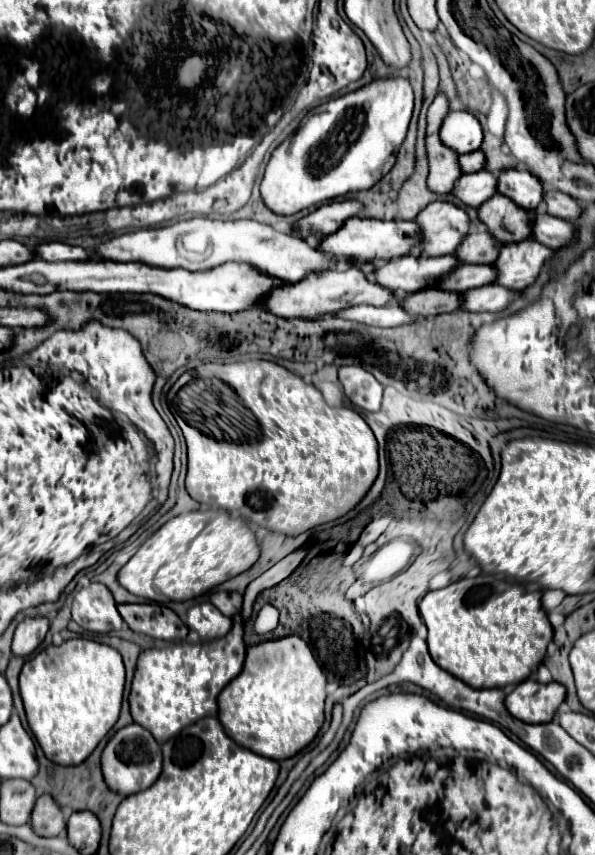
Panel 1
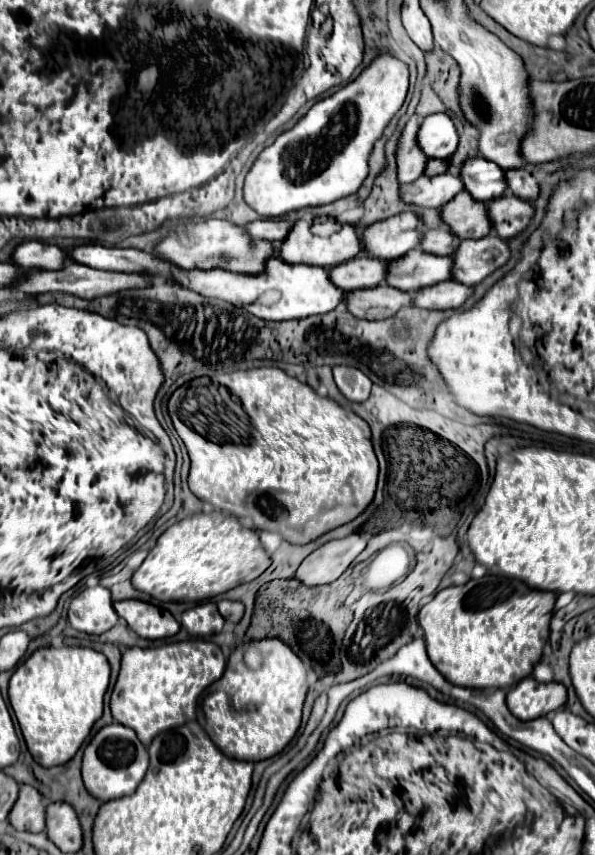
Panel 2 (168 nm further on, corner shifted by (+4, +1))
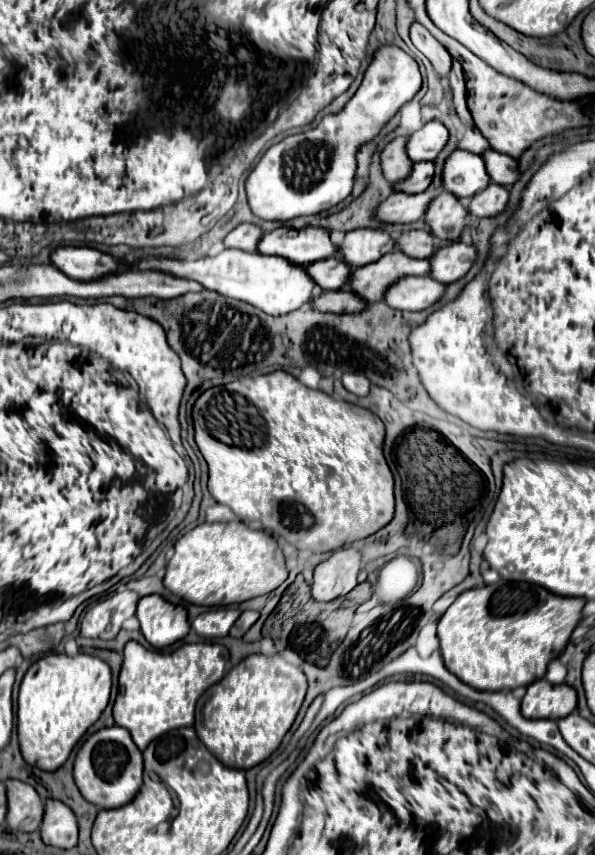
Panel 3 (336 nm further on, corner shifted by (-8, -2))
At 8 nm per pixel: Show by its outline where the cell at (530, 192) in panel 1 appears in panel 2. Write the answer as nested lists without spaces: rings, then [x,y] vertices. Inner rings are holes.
[[[484,157],[468,159],[462,167],[462,179],[472,197],[482,203],[490,203],[492,199],[502,197],[508,189],[504,183],[504,171]]]

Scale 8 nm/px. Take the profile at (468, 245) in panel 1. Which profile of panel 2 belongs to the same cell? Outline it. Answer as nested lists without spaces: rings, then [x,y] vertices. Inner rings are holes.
[[[432,229],[424,233],[422,249],[434,255],[454,255],[458,239],[448,229]]]

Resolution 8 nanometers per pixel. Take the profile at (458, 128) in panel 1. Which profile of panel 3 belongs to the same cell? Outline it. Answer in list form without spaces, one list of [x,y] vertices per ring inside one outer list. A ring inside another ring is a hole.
[[[432,120],[408,136],[406,142],[408,158],[412,158],[412,162],[434,160],[438,152],[444,148],[446,140],[448,140],[448,130],[440,122]]]

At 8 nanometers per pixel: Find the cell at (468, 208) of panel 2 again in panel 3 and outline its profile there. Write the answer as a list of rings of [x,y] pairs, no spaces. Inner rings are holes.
[[[440,192],[432,206],[424,212],[424,222],[436,238],[456,240],[464,232],[464,220],[468,210],[450,192]]]

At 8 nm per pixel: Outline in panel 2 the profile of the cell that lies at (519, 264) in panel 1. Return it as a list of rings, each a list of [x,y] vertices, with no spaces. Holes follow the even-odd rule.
[[[490,235],[484,239],[462,239],[454,253],[454,281],[464,285],[476,285],[504,267],[512,257],[512,251],[504,239]]]

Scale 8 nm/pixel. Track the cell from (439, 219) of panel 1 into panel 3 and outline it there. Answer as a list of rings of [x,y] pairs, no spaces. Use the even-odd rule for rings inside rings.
[[[370,228],[348,232],[338,246],[340,246],[340,258],[346,264],[350,264],[350,268],[376,262],[376,258],[396,250],[396,242],[390,234],[386,234],[384,230],[370,230]]]

